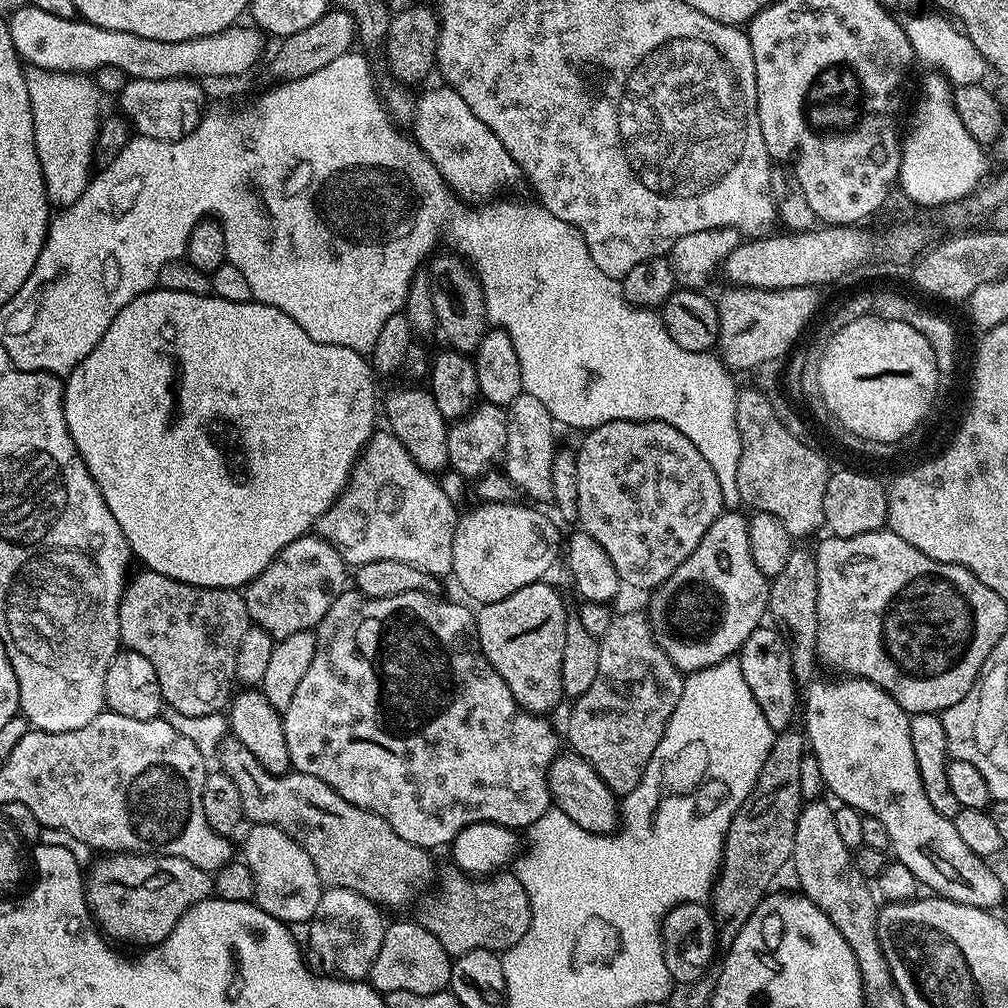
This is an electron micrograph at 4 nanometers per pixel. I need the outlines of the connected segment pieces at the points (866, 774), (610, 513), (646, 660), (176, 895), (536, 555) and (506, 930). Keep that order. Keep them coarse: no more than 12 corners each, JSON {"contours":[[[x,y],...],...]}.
{"contours":[[[874,682],[808,692],[827,791],[937,897],[1006,886],[934,810],[909,713]],[[611,420],[574,452],[578,519],[636,588],[725,511],[682,430]],[[615,615],[571,747],[623,798],[682,694],[649,617]],[[102,857],[89,909],[109,937],[168,936],[213,877],[186,858]],[[542,511],[464,513],[452,574],[478,604],[539,583],[560,552]],[[455,866],[419,923],[448,951],[500,950],[532,917],[515,871]]]}

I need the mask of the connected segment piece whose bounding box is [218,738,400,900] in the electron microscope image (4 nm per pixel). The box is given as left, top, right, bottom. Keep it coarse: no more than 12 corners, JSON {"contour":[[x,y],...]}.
{"contour":[[235,738],[243,815],[294,838],[321,885],[372,900],[384,819],[310,774],[272,776]]}

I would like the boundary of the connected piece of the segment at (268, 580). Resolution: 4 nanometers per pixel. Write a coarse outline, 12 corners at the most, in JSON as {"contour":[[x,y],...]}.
{"contour":[[299,536],[243,589],[276,640],[346,590],[341,549]]}

